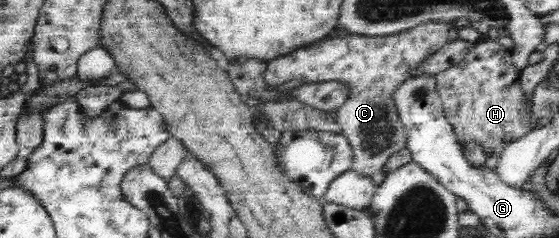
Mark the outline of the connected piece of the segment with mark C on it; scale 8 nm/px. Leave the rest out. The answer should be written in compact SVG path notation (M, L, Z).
M425 24L397 35L378 37L334 30L325 39L268 61L265 83L280 85L293 79L304 79L308 83L328 80L350 85L353 88L350 98L339 107L336 122L353 153L351 170L370 177L383 170L394 153L406 148L408 133L390 94L400 85L408 70L448 43L450 28L448 24Z

